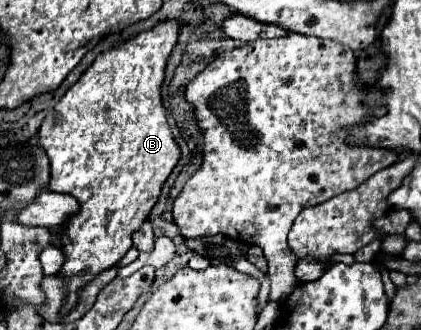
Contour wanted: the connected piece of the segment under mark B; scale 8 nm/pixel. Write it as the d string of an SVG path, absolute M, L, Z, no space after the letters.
M167 19L167 21L161 21L161 23L157 23L155 27L151 27L149 31L143 31L143 33L137 33L135 37L131 37L131 39L127 39L127 41L121 41L119 45L115 45L115 47L111 47L111 49L107 49L107 51L103 51L101 55L97 55L97 59L93 61L93 65L81 75L81 79L61 97L61 101L53 107L53 113L49 113L45 119L43 119L43 123L41 123L41 129L39 129L39 143L41 143L41 147L47 151L47 155L49 155L49 161L51 161L51 185L49 185L49 189L51 191L57 191L57 193L69 193L69 195L73 195L73 197L77 197L77 201L79 201L79 205L81 205L81 209L79 209L79 213L75 213L69 221L67 221L67 225L65 225L65 235L63 235L63 251L65 251L65 267L63 267L63 271L59 271L59 273L63 273L63 275L69 275L69 289L71 289L71 295L69 295L69 305L73 307L73 303L77 301L77 287L81 287L81 283L89 283L89 279L93 279L93 275L99 275L101 271L105 271L105 267L111 267L113 263L117 263L129 249L131 249L131 235L133 235L133 231L137 231L139 227L141 227L141 223L149 217L149 213L151 213L151 209L153 209L153 205L157 203L157 199L159 199L159 195L161 195L161 189L163 189L163 185L165 185L165 181L167 181L167 177L171 175L171 171L175 169L175 165L179 163L179 159L181 159L181 149L179 149L179 145L175 143L175 139L173 139L173 133L171 133L171 127L169 127L169 123L167 123L167 111L165 111L165 107L163 107L163 101L161 101L161 85L163 85L163 79L165 79L165 67L167 67L167 61L169 61L169 57L171 57L171 51L173 51L173 47L177 45L177 39L179 39L179 33L181 33L181 27L183 27L183 23L181 21L177 21L177 19Z

